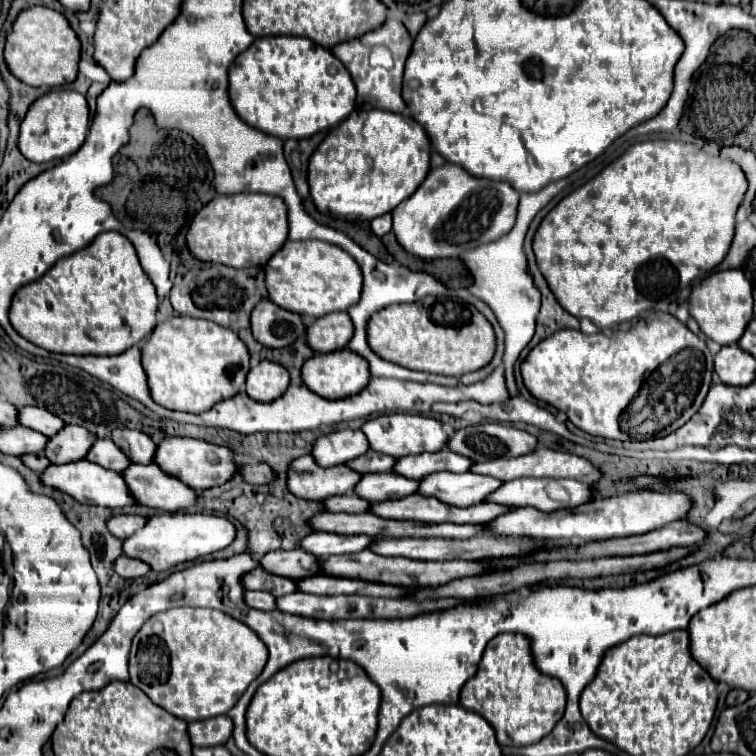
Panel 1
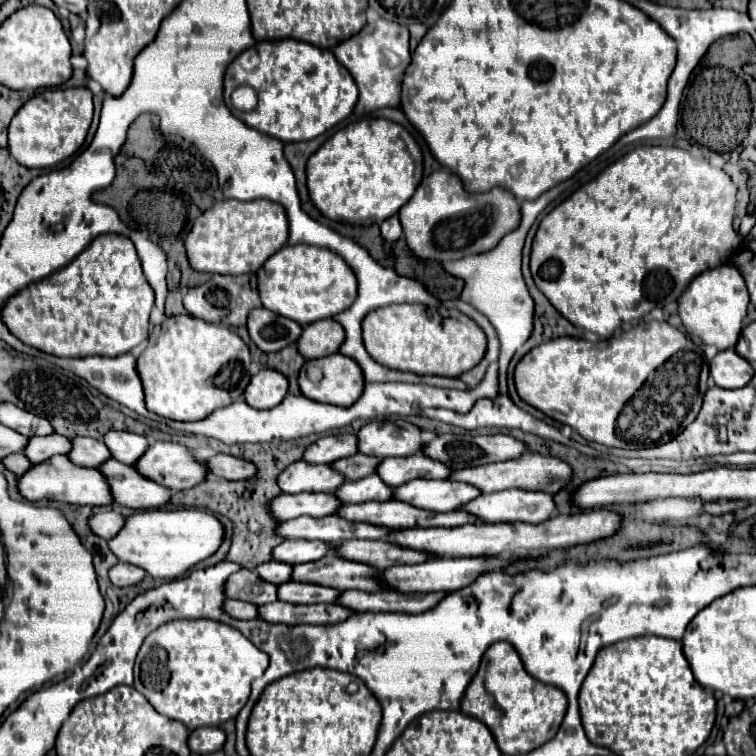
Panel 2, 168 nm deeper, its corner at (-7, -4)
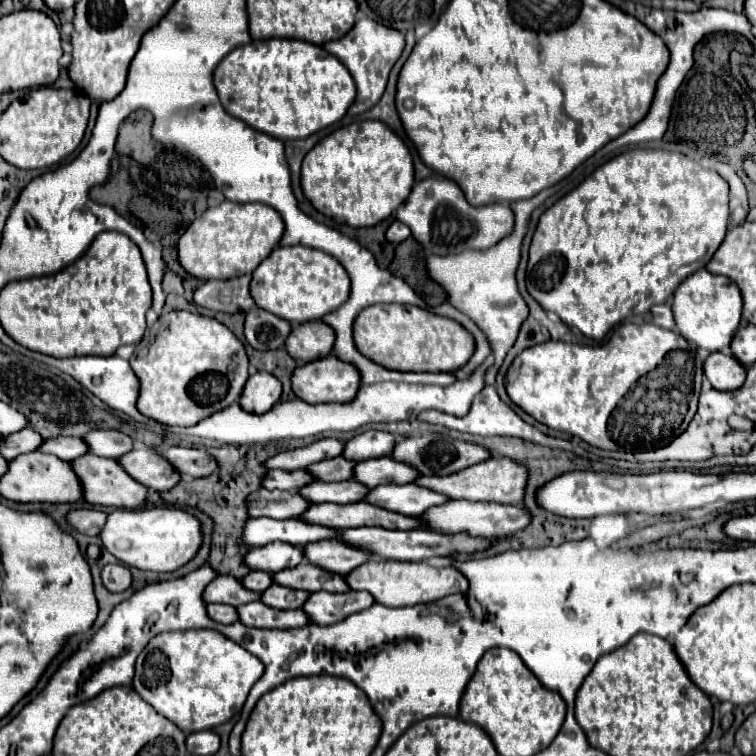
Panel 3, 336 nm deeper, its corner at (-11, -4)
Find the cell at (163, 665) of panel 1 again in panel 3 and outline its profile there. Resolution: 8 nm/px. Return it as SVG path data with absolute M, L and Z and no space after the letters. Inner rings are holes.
M215 629L167 631L153 637L147 643L147 647L139 653L133 687L149 705L155 707L157 713L173 721L185 733L193 733L213 729L237 715L243 709L253 683L261 679L263 671L263 663L253 653L249 653L247 649L243 649L241 645L237 645L235 641L231 641Z

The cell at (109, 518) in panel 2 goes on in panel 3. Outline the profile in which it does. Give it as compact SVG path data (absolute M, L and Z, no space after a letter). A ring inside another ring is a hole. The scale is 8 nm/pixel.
M77 509L77 511L71 511L67 515L67 519L69 519L71 527L79 529L81 533L97 537L97 535L101 535L101 531L105 527L107 513L95 511L95 509Z

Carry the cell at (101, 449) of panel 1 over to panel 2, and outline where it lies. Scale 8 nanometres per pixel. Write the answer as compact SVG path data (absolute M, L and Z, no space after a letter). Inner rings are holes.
M73 437L71 439L71 453L67 453L67 457L75 465L99 467L111 455L109 455L109 449L105 447L105 443L101 443L97 439L91 439L91 437Z

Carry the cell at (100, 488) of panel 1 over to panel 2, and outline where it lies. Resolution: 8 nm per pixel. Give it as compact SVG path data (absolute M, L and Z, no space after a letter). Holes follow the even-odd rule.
M51 457L51 461L43 461L39 465L31 465L27 473L19 477L19 493L25 501L41 501L41 499L53 499L61 503L73 503L73 505L111 505L111 491L105 481L105 477L97 469L87 469L81 465L71 463L67 457Z

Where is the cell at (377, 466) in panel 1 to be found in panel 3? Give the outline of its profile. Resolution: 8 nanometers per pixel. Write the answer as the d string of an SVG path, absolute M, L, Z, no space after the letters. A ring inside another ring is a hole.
M339 455L339 457L333 457L331 461L319 461L319 465L311 465L311 469L307 471L315 473L319 481L347 481L347 479L353 479L355 461L349 461L343 455Z

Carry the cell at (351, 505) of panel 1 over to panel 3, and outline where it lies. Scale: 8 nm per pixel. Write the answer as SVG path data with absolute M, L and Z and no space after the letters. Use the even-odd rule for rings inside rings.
M259 489L247 497L247 507L251 517L297 519L311 507L311 501L299 493L275 493L269 489Z

